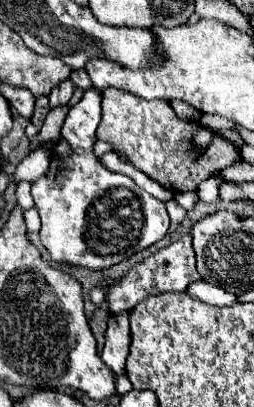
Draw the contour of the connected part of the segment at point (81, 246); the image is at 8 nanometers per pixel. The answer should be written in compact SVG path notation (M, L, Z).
M86 90L84 98L70 108L62 126L62 138L68 142L70 154L52 154L48 172L32 182L32 198L42 218L40 240L50 258L92 270L110 268L156 244L170 226L164 202L136 186L130 176L108 170L94 154L100 100L96 90Z

